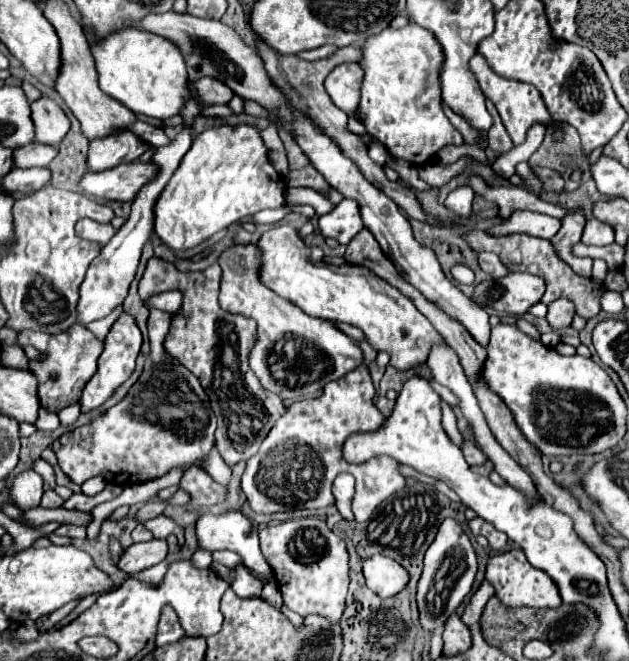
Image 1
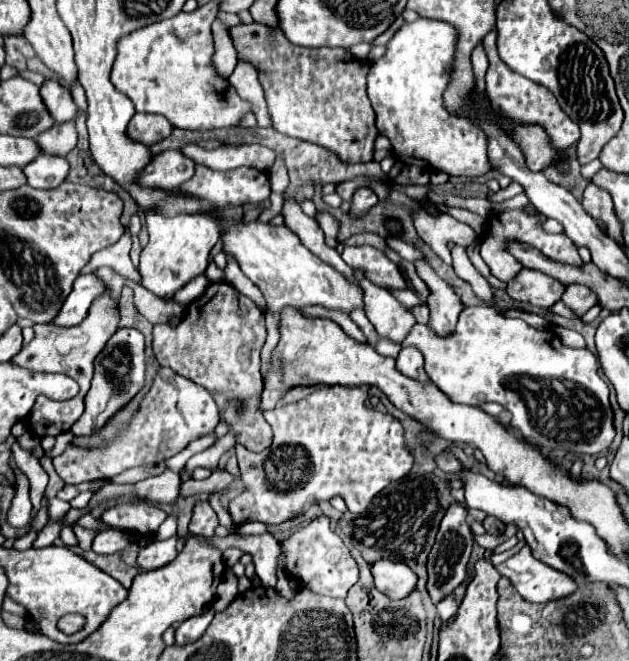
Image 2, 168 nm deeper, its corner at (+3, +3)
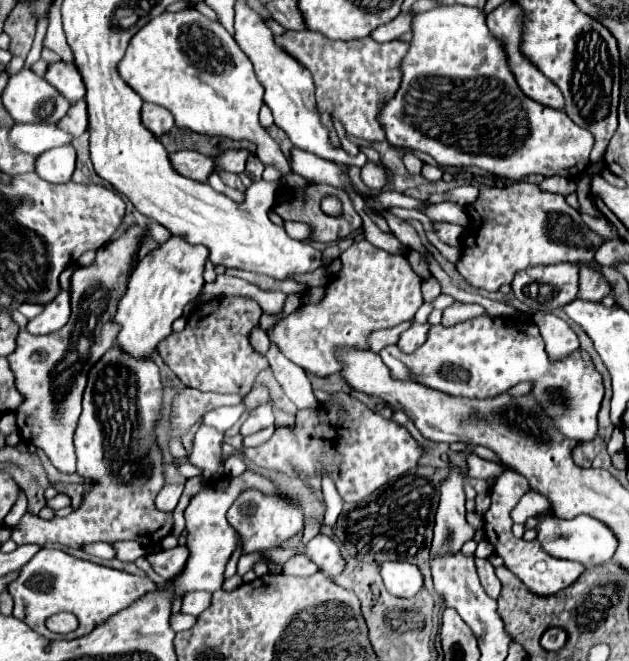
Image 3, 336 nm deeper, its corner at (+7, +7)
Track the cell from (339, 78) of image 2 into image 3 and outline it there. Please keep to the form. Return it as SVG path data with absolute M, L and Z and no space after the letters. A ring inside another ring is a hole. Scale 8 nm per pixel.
M303 30L277 36L277 44L311 70L317 88L319 112L329 112L333 118L339 118L347 134L357 138L369 142L385 138L383 124L379 124L379 110L399 90L401 62L407 54L409 42L393 40L379 44L373 38L337 42L327 40L321 32Z

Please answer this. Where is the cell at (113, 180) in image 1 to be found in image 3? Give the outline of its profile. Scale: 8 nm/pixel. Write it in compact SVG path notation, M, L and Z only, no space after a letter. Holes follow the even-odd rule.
M183 150L183 152L171 154L171 162L179 174L193 178L197 182L207 182L209 174L215 168L213 158L209 158L201 152L193 152L193 150Z

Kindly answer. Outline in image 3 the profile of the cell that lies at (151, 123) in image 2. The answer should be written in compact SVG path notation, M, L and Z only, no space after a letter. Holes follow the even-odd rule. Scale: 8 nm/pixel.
M145 102L143 104L143 124L155 134L161 136L165 132L169 132L175 124L175 118L171 116L171 112L167 112L167 108L159 108L157 104Z

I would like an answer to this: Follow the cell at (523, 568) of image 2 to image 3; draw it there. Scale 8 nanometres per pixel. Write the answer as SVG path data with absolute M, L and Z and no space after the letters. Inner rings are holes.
M505 470L493 484L491 488L491 506L489 510L483 514L483 532L485 532L485 538L487 542L491 542L495 546L495 554L501 556L505 560L505 566L517 574L523 584L539 594L539 596L551 596L567 586L571 586L585 570L583 564L579 562L573 562L573 560L561 560L561 558L555 558L555 556L549 556L547 552L543 552L541 544L537 540L519 540L513 536L511 532L511 526L513 526L513 520L509 516L509 512L517 506L517 502L521 500L523 494L531 492L531 486L527 484L527 478L525 476L519 476L519 472L511 472L511 470Z

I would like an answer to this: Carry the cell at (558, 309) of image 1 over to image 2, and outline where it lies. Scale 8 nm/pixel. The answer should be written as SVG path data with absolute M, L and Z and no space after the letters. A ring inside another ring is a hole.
M581 284L567 286L561 300L569 310L573 310L575 316L583 316L591 306L597 304L597 296L587 286Z

